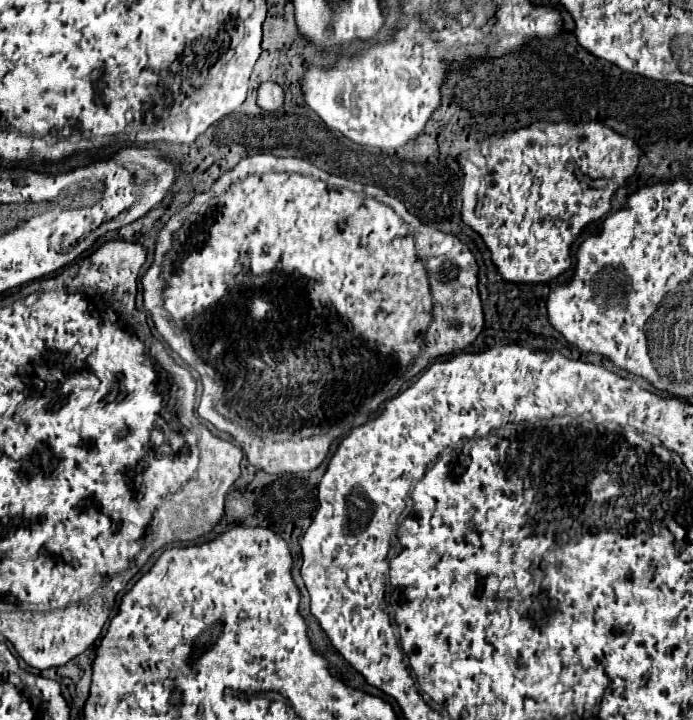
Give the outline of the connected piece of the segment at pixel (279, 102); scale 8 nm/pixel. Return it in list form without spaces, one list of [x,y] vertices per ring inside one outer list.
[[[263,82],[259,88],[259,96],[257,96],[257,104],[267,110],[267,112],[275,112],[279,108],[283,108],[283,88],[275,82]]]

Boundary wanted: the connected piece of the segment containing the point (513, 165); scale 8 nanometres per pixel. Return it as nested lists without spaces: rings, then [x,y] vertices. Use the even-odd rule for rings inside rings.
[[[535,122],[535,124],[529,124],[525,128],[519,128],[515,132],[507,132],[499,138],[491,138],[487,146],[481,148],[481,156],[485,158],[485,166],[477,166],[473,162],[465,162],[463,156],[457,156],[457,164],[461,168],[461,174],[463,174],[463,188],[461,188],[461,220],[471,226],[485,242],[485,246],[489,248],[491,252],[491,260],[497,268],[497,272],[501,274],[501,278],[509,284],[547,284],[555,278],[559,278],[561,274],[565,274],[571,264],[573,264],[573,258],[571,258],[571,246],[573,242],[585,232],[585,228],[597,220],[603,220],[607,216],[607,212],[611,210],[611,198],[613,194],[627,186],[629,178],[635,174],[637,170],[637,162],[639,162],[639,156],[641,156],[641,146],[631,140],[631,138],[625,138],[621,134],[617,134],[613,128],[609,126],[603,126],[599,122]]]

